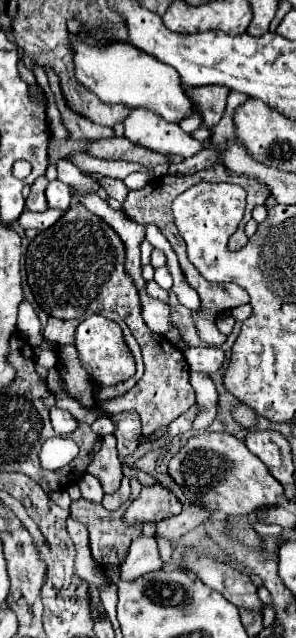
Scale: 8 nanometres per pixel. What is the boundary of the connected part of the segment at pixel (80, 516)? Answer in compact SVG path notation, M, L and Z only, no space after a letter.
M132 480L130 486L132 486L132 494L128 498L128 502L124 502L118 510L106 510L102 504L90 504L90 502L86 502L82 498L78 502L72 502L72 506L70 506L70 516L76 518L78 522L82 522L88 528L88 532L90 532L90 552L92 552L94 562L102 570L106 582L112 582L110 576L106 574L106 568L108 566L118 566L120 568L120 564L124 562L124 558L128 554L128 548L130 548L132 540L140 536L140 528L142 528L140 524L138 524L138 528L126 528L122 524L122 512L126 512L126 504L130 504L132 500L136 500L138 494L140 494L140 490L142 490L142 486L136 480Z

